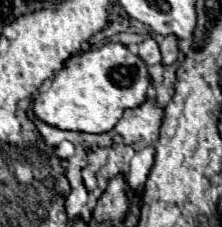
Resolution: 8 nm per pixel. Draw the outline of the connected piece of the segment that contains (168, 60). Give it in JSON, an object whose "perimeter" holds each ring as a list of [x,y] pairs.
{"perimeter":[[[173,34],[165,36],[159,42],[159,46],[161,46],[161,56],[163,56],[163,66],[173,64],[177,60],[177,56],[179,56],[179,40],[177,40],[177,36],[173,36]]]}

